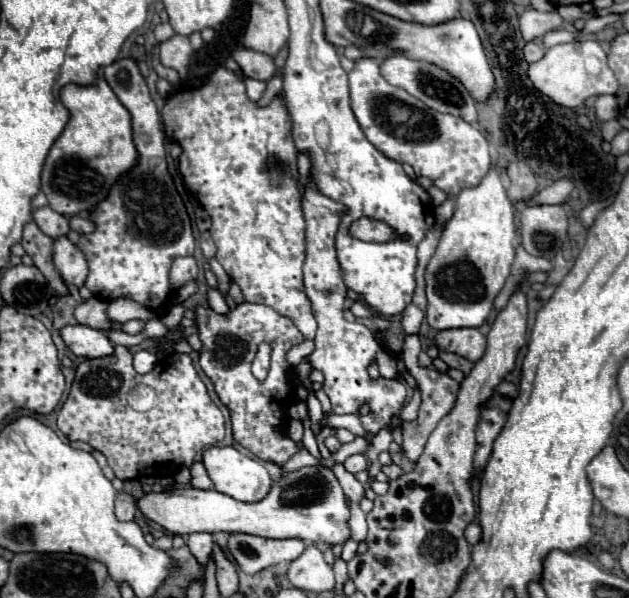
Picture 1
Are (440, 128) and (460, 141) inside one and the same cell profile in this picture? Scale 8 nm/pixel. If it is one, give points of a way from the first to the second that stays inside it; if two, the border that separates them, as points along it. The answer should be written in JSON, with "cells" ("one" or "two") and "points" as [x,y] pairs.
{"cells":"one","points":[[452,132]]}

